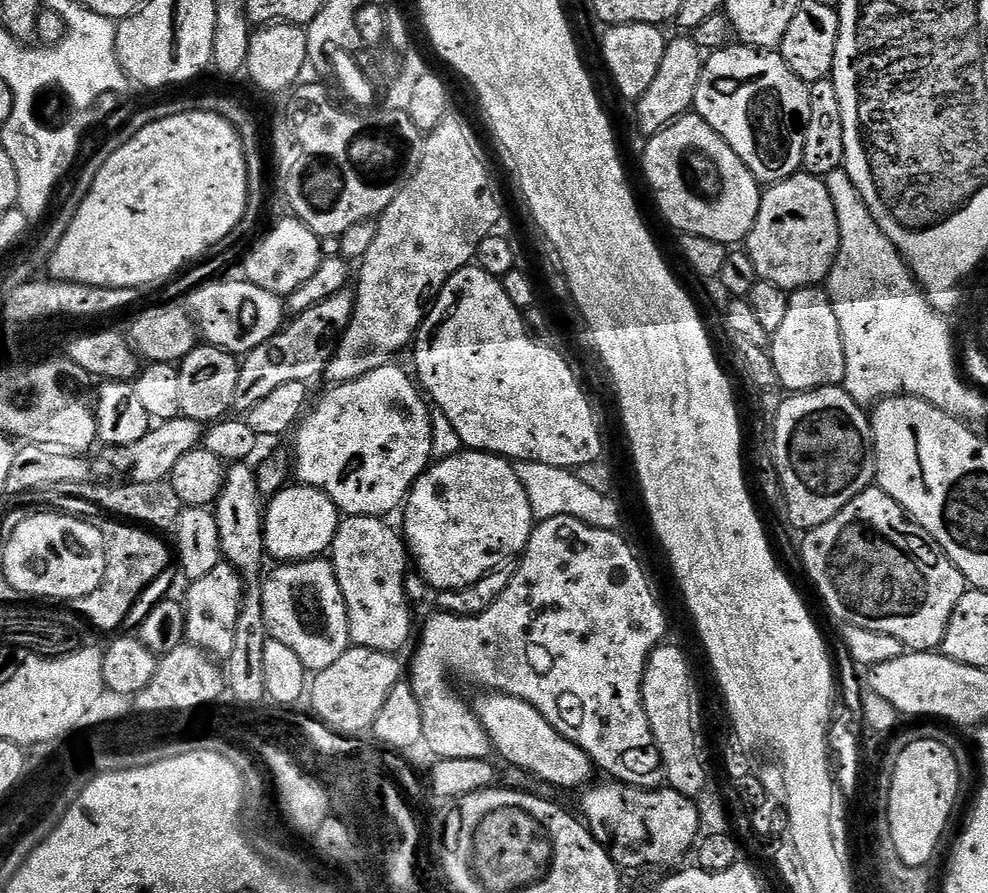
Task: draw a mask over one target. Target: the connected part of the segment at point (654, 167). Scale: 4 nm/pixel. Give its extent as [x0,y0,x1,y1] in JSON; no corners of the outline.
[644,114,762,246]

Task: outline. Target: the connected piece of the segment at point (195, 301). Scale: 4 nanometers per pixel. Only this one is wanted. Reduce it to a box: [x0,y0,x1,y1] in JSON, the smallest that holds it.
[186,278,286,354]

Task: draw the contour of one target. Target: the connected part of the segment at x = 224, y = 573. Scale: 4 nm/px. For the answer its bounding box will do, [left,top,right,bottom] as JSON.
[182,562,246,658]

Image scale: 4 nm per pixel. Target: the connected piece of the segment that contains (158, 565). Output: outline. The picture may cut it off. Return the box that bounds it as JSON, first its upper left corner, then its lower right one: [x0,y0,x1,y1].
[96,518,170,609]

